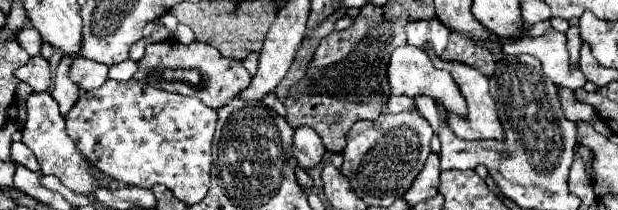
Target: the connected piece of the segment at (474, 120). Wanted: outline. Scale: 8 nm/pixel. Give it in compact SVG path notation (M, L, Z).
M430 46L426 48L426 54L430 56L430 60L432 60L434 66L444 68L444 70L448 70L452 74L456 86L460 88L460 94L466 100L466 106L468 106L466 116L458 116L456 112L448 112L448 126L454 132L454 136L458 136L462 140L486 140L486 138L502 140L502 124L498 120L498 112L494 108L494 100L488 94L488 78L482 72L478 72L476 68L468 68L466 64L460 64L460 62L444 62L440 56L436 56L436 52L432 52Z

